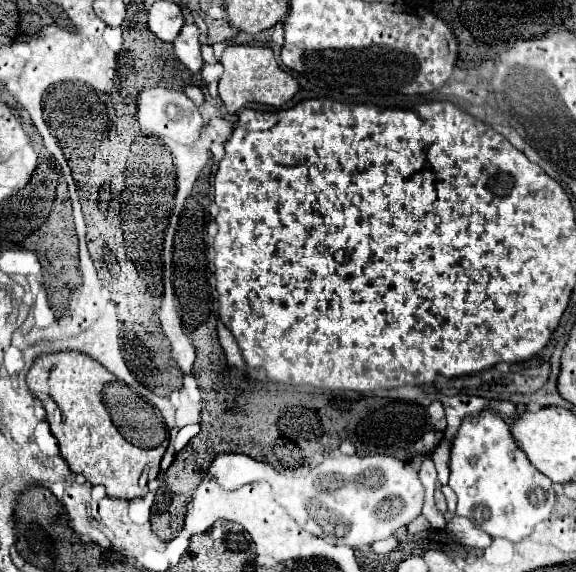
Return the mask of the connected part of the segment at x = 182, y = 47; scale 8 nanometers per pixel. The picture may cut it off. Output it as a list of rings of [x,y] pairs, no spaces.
[[[184,23],[180,35],[174,41],[174,51],[176,51],[176,57],[190,71],[194,71],[194,73],[200,71],[202,57],[200,57],[200,31],[198,31],[198,25]]]

